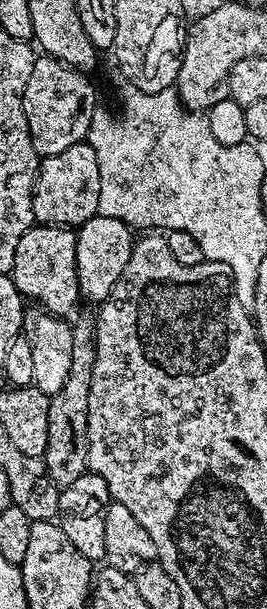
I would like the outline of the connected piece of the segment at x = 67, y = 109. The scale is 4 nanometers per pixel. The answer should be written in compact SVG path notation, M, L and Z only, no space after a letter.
M39 55L32 66L32 74L22 92L22 109L28 122L32 146L39 157L60 154L68 146L83 143L89 137L90 123L94 121L94 88L83 73L52 56Z

